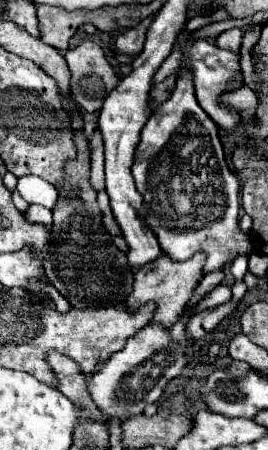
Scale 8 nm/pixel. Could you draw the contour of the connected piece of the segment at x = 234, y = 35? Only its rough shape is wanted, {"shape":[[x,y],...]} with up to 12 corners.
{"shape":[[229,29],[215,39],[221,49],[239,51],[241,29]]}

